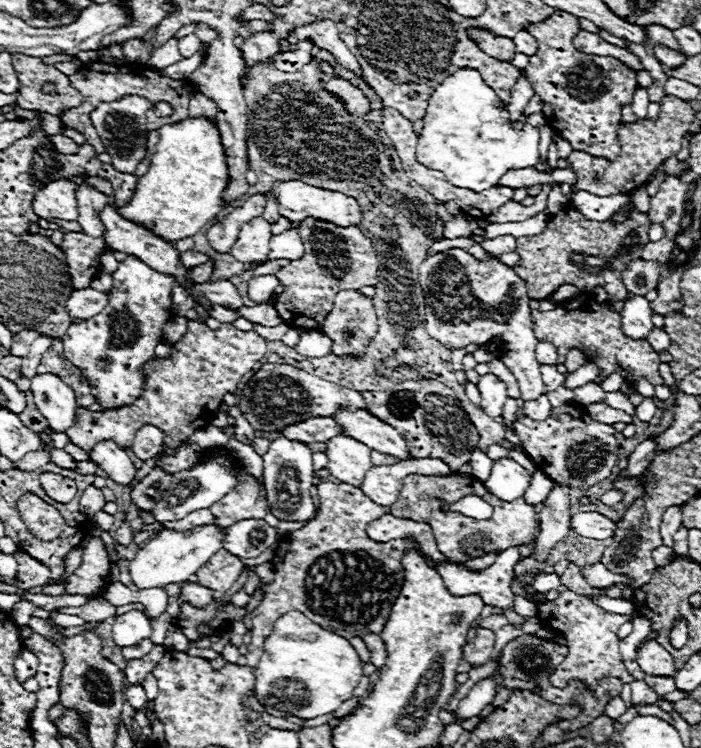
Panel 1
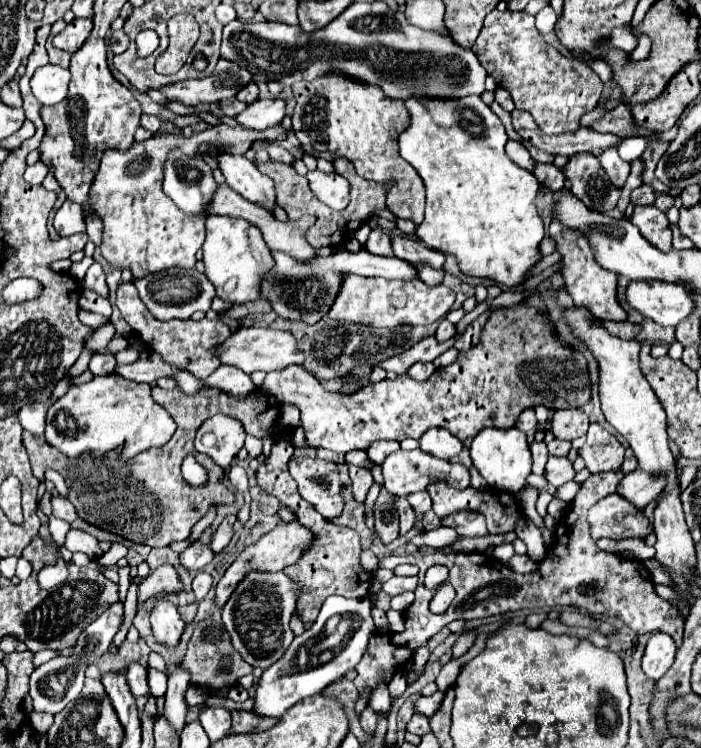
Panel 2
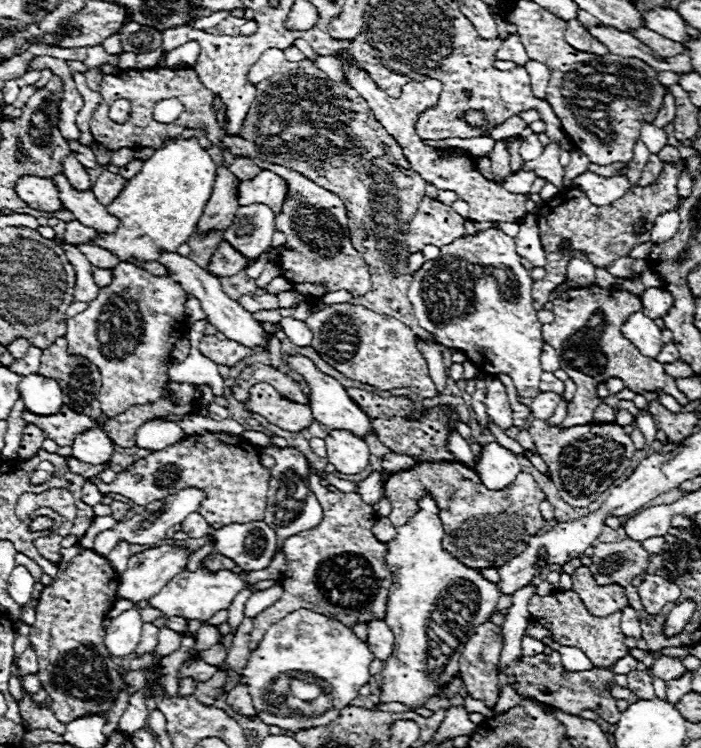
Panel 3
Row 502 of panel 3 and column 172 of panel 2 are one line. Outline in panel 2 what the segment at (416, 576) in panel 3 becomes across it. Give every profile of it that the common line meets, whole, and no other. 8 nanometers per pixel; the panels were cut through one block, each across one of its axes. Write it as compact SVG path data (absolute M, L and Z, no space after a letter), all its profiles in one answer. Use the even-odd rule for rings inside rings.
M110 374L110 376L96 376L92 378L90 382L86 384L78 384L78 386L72 386L56 404L52 404L48 408L48 418L46 418L46 442L54 448L58 448L60 452L68 454L70 458L78 458L80 454L84 452L90 452L90 454L104 454L108 450L116 450L120 448L120 458L122 460L130 460L134 458L136 454L148 450L148 448L160 448L164 446L172 434L176 430L176 422L170 418L170 414L152 400L150 396L150 386L148 384L138 384L138 382L132 382L132 380L126 380L122 376L116 376L116 374ZM58 414L64 414L68 418L74 420L74 424L56 424L56 416Z

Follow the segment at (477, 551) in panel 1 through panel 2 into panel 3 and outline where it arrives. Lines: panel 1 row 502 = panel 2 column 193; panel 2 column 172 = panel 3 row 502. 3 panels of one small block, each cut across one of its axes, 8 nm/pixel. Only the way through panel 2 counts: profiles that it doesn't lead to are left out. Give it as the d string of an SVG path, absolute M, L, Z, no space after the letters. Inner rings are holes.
M420 462L410 470L390 474L386 480L386 496L392 512L390 520L398 528L406 524L418 510L418 500L430 492L438 506L438 516L444 522L442 548L468 568L498 568L512 556L524 550L524 544L542 528L540 502L546 498L542 488L526 472L504 490L488 490L480 476L458 462ZM468 556L468 558L466 558ZM474 556L474 558L470 558ZM482 556L482 558L480 558Z

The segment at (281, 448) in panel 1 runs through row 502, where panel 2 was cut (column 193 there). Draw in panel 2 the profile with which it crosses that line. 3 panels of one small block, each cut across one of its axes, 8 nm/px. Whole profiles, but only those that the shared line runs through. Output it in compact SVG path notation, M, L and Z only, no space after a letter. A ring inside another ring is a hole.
M166 268L162 272L152 272L152 274L146 274L142 278L132 278L132 282L138 288L138 294L140 294L142 302L146 304L146 308L158 320L172 320L172 318L186 320L196 310L208 312L210 304L212 304L212 298L216 296L214 284L210 284L210 280L204 274L200 274L196 268L192 268L192 270Z

